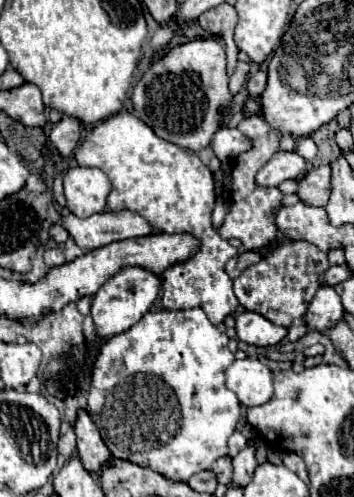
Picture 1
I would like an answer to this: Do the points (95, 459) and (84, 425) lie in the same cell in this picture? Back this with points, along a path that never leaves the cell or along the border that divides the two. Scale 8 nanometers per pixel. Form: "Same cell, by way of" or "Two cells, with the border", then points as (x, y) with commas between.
Same cell, by way of (90, 444)

